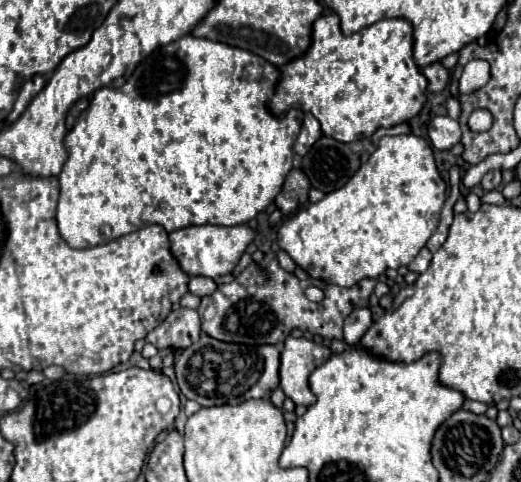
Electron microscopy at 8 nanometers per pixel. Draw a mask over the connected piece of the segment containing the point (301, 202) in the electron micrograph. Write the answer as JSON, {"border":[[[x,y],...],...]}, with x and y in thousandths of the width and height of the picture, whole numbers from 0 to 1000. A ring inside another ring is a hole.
{"border":[[[564,346],[549,367],[537,405],[530,409],[530,425],[541,434],[545,446],[557,446],[576,429],[591,425],[591,396],[595,396],[595,371],[576,346]]]}

